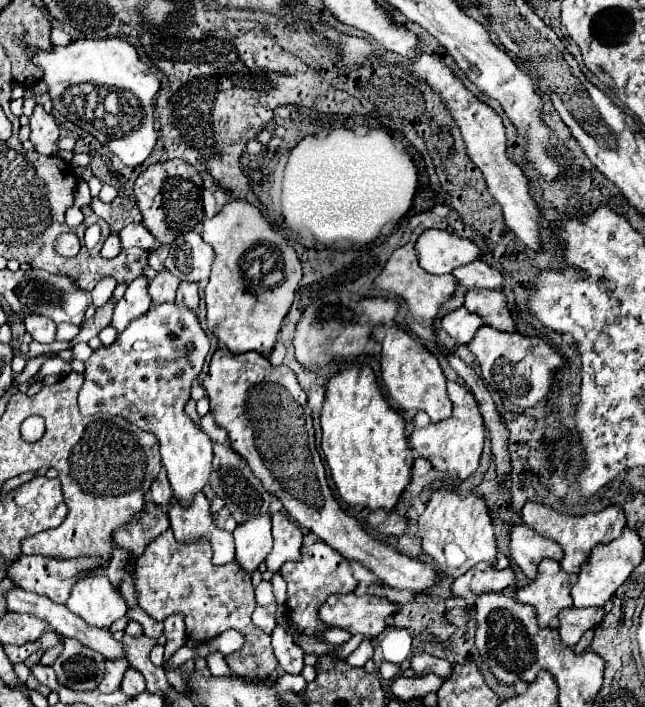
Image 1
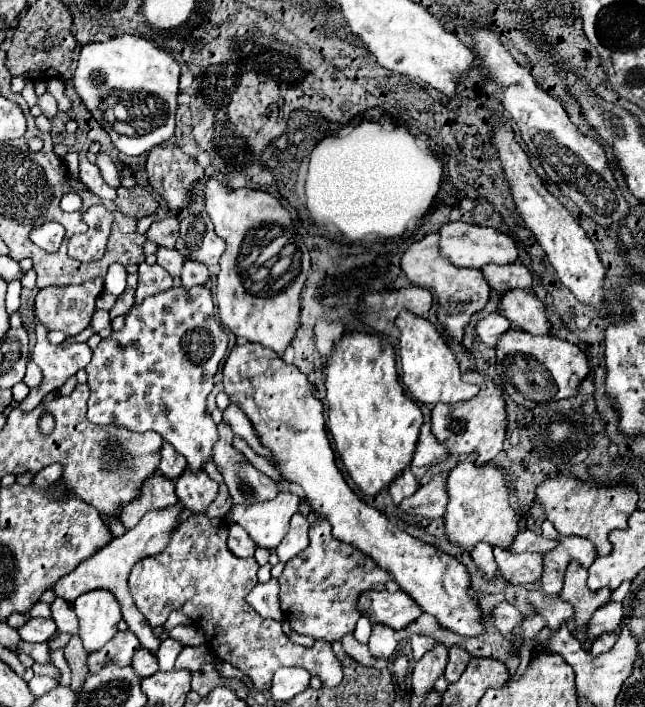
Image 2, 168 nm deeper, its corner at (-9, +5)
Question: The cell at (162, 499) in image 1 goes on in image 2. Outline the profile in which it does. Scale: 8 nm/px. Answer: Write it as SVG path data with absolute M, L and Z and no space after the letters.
M165 443L161 447L161 465L159 465L159 471L169 477L169 479L177 479L185 467L187 467L187 459L183 459L183 455L179 455L169 443Z

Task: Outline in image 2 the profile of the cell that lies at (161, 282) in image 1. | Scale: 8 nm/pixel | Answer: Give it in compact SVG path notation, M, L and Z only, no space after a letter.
M159 247L157 249L157 263L167 269L177 281L181 275L181 265L183 265L183 257L179 255L179 251L171 251L167 247Z

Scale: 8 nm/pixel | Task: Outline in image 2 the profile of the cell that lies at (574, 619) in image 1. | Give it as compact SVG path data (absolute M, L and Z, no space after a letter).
M611 601L595 611L587 629L587 639L595 641L603 633L615 633L621 629L621 623L623 623L623 605Z

